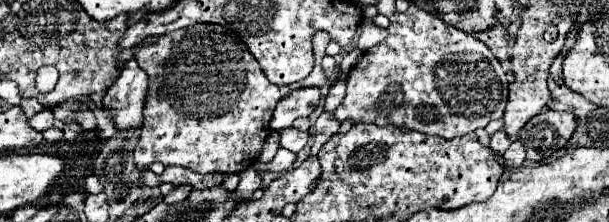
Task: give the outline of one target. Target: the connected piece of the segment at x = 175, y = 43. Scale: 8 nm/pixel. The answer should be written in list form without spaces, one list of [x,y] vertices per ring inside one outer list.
[[[195,24],[191,28],[159,36],[149,46],[137,44],[133,48],[133,58],[149,74],[145,126],[133,150],[133,160],[139,170],[145,170],[153,162],[183,166],[199,174],[239,174],[247,170],[259,158],[263,142],[269,136],[269,120],[277,102],[293,88],[271,84],[241,38],[217,24]]]

